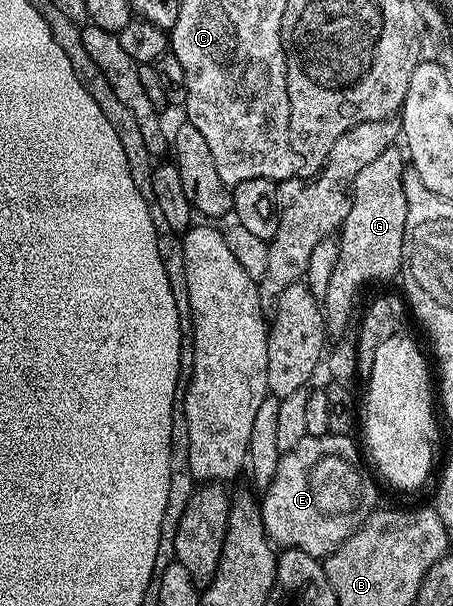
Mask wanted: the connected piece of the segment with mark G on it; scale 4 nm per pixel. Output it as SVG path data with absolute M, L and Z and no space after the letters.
M397 146L389 147L384 149L384 153L380 153L380 157L376 157L376 161L371 161L370 164L364 165L364 169L360 169L360 173L356 173L352 184L352 190L350 192L350 208L348 209L348 217L342 222L340 228L340 238L338 244L340 245L340 257L336 257L336 269L332 269L332 277L328 281L328 293L320 300L320 306L324 312L324 318L326 320L326 329L331 336L342 337L347 334L348 329L346 326L350 323L350 318L354 315L354 306L358 303L358 294L362 291L362 286L365 283L374 283L377 279L390 279L399 274L402 269L402 246L404 245L404 225L406 224L406 218L408 217L408 201L404 197L404 181L402 178L405 177L408 170L408 159L401 150L398 152Z

